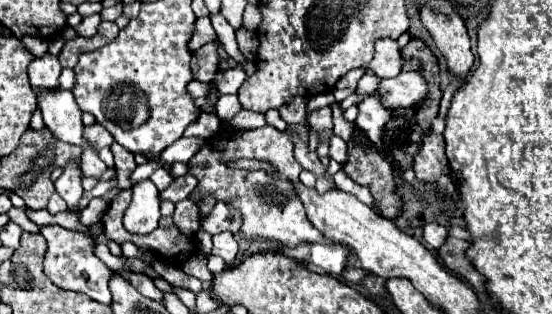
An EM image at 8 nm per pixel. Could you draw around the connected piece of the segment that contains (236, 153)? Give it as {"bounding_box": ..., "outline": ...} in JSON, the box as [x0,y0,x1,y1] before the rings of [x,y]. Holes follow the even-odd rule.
{"bounding_box":[188,126,344,248],"outline":[[[220,126],[218,136],[212,136],[206,140],[206,144],[190,158],[188,162],[188,174],[192,174],[198,180],[198,186],[188,196],[198,208],[204,196],[214,196],[216,202],[232,202],[236,210],[242,214],[242,226],[238,236],[240,238],[262,238],[262,240],[274,240],[282,248],[296,248],[300,244],[336,244],[344,246],[342,242],[332,242],[320,234],[308,222],[304,206],[296,194],[296,182],[298,174],[302,172],[300,164],[294,158],[294,144],[292,138],[274,126],[262,126],[254,130],[232,130]],[[240,158],[252,158],[252,160],[266,160],[276,168],[276,176],[270,176],[264,170],[238,170],[230,168],[228,162],[240,160]]]}

